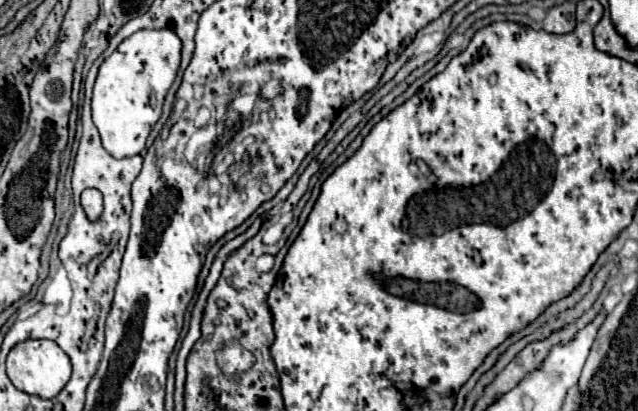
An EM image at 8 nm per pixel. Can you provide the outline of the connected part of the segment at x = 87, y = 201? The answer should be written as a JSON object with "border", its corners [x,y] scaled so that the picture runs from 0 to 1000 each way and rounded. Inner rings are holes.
{"border":[[[133,462],[127,472],[127,496],[139,526],[139,535],[152,535],[158,526],[158,506],[161,506],[161,487],[158,487],[158,467],[152,462]]]}

